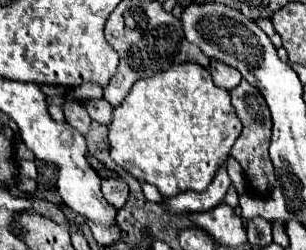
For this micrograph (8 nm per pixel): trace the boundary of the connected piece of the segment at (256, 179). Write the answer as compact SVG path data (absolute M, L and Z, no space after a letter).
M242 80L230 94L232 94L232 106L236 108L236 114L244 124L240 138L236 140L236 144L230 150L230 156L234 156L244 170L246 192L252 196L266 196L276 186L276 174L272 168L272 160L268 156L268 144L270 144L270 136L272 136L272 118L268 112L268 104L266 104L264 96L260 96L260 92L256 88L252 88L252 84L248 84L246 80Z

